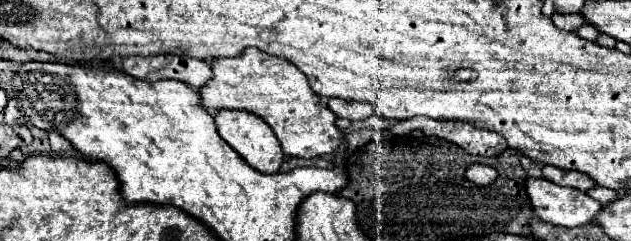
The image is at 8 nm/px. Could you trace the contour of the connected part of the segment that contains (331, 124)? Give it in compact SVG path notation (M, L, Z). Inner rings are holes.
M247 48L235 58L215 58L213 62L213 82L207 82L199 90L201 104L211 110L247 110L263 116L265 122L277 134L281 148L289 156L315 158L321 154L331 154L339 148L345 132L335 124L337 116L329 110L321 96L317 96L307 76L287 58L269 56L257 48Z

